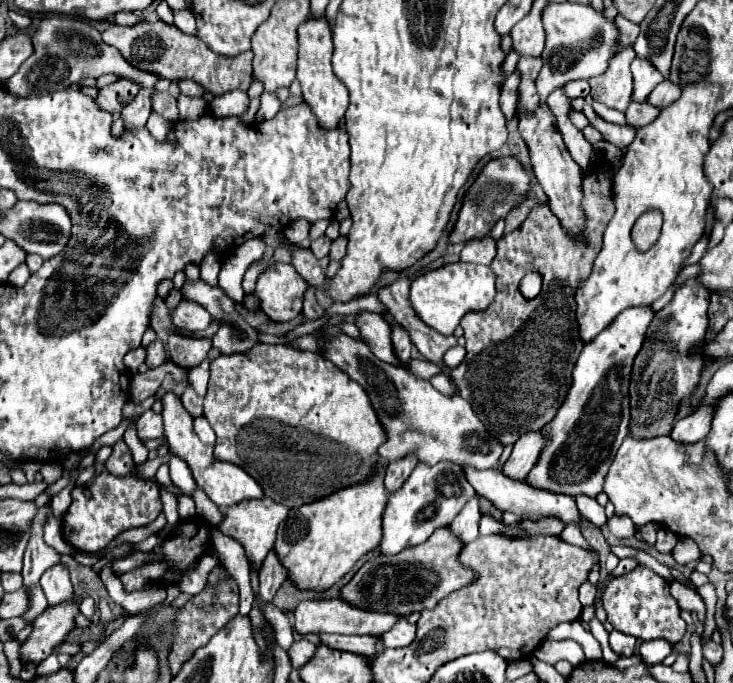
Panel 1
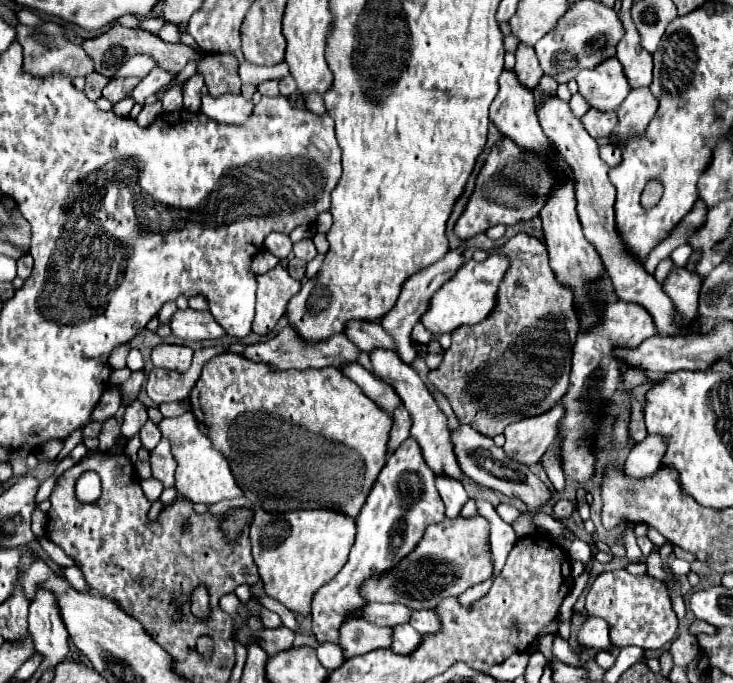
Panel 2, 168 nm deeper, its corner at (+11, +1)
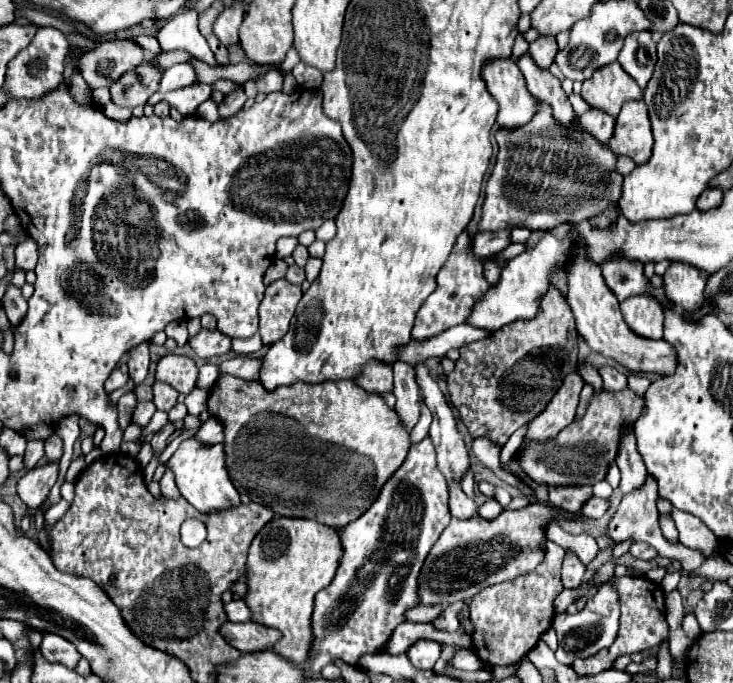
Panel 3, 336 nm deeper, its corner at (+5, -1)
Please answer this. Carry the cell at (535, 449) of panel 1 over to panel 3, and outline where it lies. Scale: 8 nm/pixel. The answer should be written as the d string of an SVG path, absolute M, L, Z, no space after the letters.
M571 373L563 379L563 385L553 395L551 403L529 423L529 431L525 435L525 441L537 441L543 443L551 437L555 437L561 429L565 429L573 419L579 405L579 393L583 387L583 379L577 373Z

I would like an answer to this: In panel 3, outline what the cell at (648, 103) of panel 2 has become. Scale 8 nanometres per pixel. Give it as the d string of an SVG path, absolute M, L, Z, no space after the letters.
M643 99L623 103L621 113L615 119L615 133L609 139L607 147L615 155L631 157L637 165L647 163L647 159L651 157L653 135Z

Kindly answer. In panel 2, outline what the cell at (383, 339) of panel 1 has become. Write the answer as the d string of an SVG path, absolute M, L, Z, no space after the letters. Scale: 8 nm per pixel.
M373 349L373 353L369 353L369 359L371 359L375 375L381 377L385 383L389 383L397 391L397 395L403 399L403 405L413 419L411 437L421 445L423 457L425 457L427 465L433 469L433 473L435 475L437 473L453 473L453 477L461 477L461 481L465 481L465 473L457 465L457 457L453 453L453 443L451 443L451 437L449 437L447 417L443 415L439 405L435 403L435 399L427 391L425 383L419 379L415 369L411 365L403 363L393 349Z

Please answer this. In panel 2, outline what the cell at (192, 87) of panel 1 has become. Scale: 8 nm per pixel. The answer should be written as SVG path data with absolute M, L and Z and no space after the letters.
M197 73L183 83L183 107L191 113L197 113L201 109L201 87L203 77Z

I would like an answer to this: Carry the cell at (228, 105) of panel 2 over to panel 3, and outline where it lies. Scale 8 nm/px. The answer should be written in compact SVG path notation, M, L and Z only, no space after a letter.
M193 83L191 87L185 87L185 89L167 93L167 95L155 93L155 95L149 99L149 105L157 105L159 101L165 101L171 109L177 109L183 117L187 117L187 115L191 115L203 101L209 99L209 91L211 91L211 85L207 85L207 83Z

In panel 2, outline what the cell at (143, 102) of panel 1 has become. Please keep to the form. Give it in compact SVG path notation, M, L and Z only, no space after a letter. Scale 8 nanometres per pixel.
M153 69L145 79L139 81L139 85L133 89L131 97L135 99L135 103L143 105L149 95L155 95L155 93L157 93L165 83L169 83L169 79L173 79L173 77L175 77L175 75L169 73L169 71L165 71L165 69Z

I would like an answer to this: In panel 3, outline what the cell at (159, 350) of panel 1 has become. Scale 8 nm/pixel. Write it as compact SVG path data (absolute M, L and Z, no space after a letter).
M133 391L125 393L119 401L117 401L117 409L119 409L119 425L121 429L127 429L127 425L131 423L131 415L135 411L135 405L137 405L137 397Z

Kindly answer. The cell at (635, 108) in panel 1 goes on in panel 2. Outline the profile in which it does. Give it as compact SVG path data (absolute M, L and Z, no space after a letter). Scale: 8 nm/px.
M589 109L583 115L583 125L589 131L591 137L599 139L599 137L607 137L615 127L617 127L617 115L613 111L597 111L597 109Z

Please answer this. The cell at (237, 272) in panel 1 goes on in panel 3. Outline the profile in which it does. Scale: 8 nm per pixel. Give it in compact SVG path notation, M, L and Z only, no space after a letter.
M201 329L199 335L189 341L189 345L191 345L191 349L201 359L211 359L211 357L217 357L217 355L229 353L229 349L231 349L231 337L219 333L217 329L215 331Z

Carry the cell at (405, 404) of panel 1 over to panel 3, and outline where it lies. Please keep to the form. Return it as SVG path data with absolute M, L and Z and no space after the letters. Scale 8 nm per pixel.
M589 485L583 487L551 487L549 489L549 499L551 505L561 507L565 511L581 511L583 503L587 503L587 499L593 497L593 489Z

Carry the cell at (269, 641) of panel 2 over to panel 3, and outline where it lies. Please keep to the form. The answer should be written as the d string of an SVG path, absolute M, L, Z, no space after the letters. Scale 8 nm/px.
M229 621L229 623L223 623L221 635L237 651L253 653L253 651L271 649L271 645L279 639L281 633L277 629L263 627L263 625L257 625L251 621L247 621L247 623L231 623Z

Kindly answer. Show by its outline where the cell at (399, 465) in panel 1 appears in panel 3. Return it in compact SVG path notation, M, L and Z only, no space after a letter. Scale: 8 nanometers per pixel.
M397 361L393 365L393 379L395 379L395 389L393 395L397 397L395 411L403 419L403 425L407 431L413 429L413 425L419 419L419 387L415 383L415 369L413 365L405 361Z

